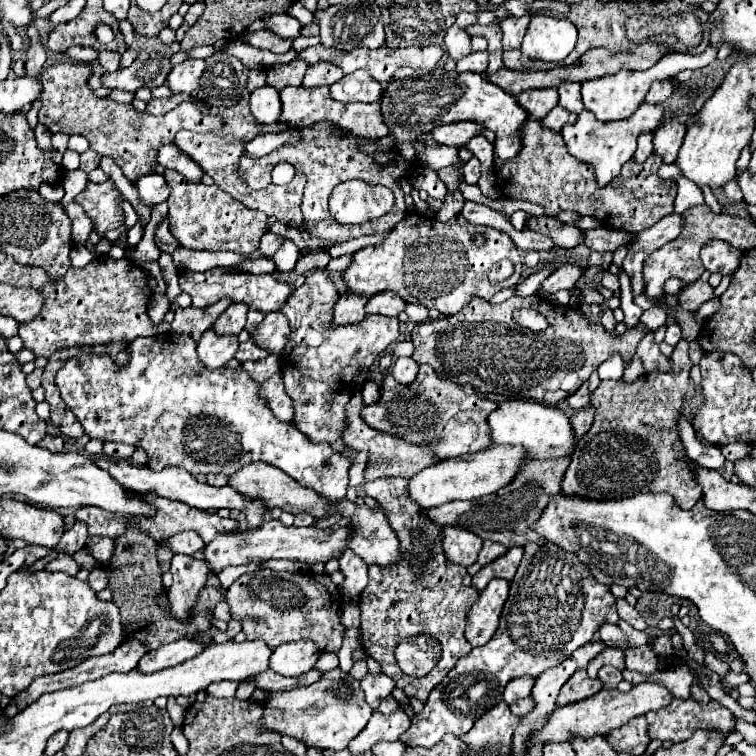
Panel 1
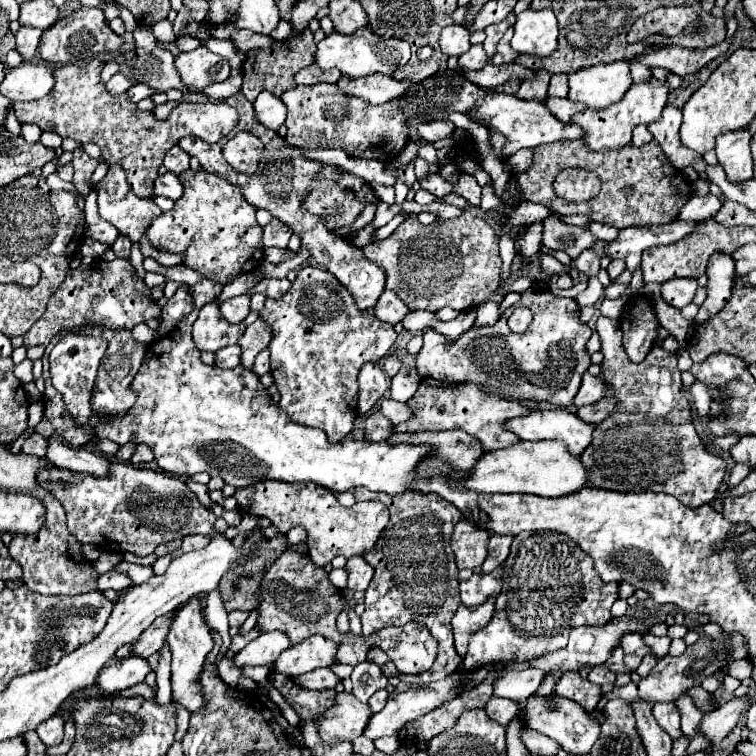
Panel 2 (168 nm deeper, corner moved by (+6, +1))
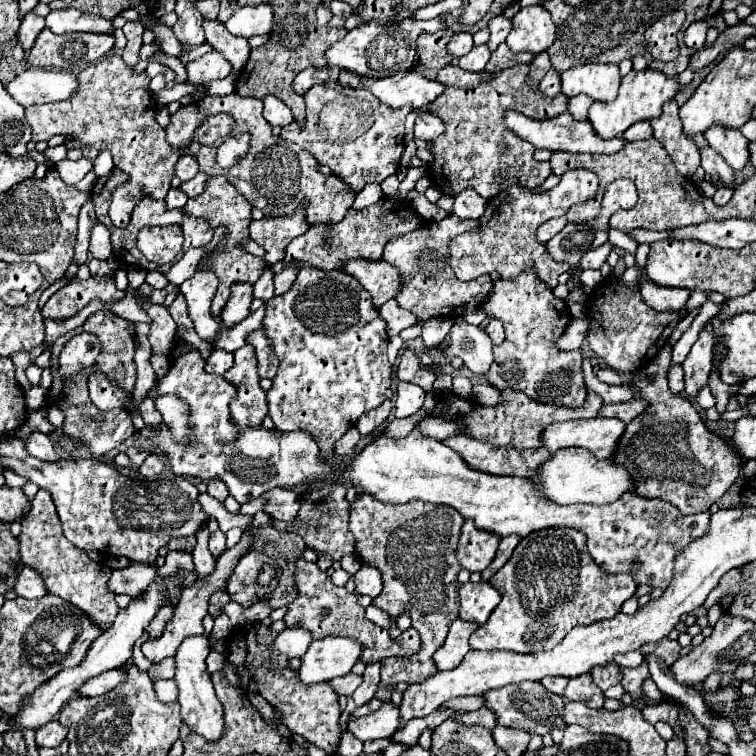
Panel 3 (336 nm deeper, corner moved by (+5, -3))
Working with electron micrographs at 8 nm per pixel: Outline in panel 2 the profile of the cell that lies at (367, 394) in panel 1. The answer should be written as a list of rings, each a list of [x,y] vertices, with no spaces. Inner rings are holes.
[[[383,399],[381,401],[381,413],[389,417],[393,423],[405,423],[413,417],[413,411],[407,403],[397,403],[393,399]]]

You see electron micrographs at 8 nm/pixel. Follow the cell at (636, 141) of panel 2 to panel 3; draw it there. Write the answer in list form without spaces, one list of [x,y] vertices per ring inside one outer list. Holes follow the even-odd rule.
[[[650,121],[634,123],[634,127],[630,127],[630,129],[624,133],[624,139],[626,139],[626,141],[644,141],[644,139],[650,139],[650,137],[652,137]]]

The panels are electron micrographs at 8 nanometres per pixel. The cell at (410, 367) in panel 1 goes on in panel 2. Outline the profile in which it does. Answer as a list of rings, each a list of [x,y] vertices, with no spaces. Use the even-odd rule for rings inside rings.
[[[403,365],[403,369],[391,379],[391,397],[395,401],[407,403],[415,395],[419,383],[421,375],[417,373],[417,369],[413,365]]]

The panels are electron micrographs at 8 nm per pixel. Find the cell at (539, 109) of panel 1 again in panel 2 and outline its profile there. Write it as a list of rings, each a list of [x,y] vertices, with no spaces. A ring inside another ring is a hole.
[[[539,69],[539,71],[535,73],[535,79],[525,79],[525,81],[521,83],[521,89],[519,89],[517,97],[521,97],[521,99],[543,101],[543,99],[547,97],[549,77],[551,77],[551,73],[547,73],[545,69]]]

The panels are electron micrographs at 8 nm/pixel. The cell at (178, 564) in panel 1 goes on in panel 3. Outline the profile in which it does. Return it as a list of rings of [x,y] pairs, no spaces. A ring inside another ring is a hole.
[[[190,635],[176,651],[176,675],[174,681],[178,685],[178,703],[182,707],[182,721],[198,735],[208,741],[216,741],[224,731],[222,719],[222,705],[214,695],[214,687],[210,681],[210,673],[206,669],[206,657],[210,653],[208,639],[204,635]]]

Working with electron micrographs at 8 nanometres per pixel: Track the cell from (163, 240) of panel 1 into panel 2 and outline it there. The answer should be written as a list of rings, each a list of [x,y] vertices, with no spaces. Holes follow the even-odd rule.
[[[111,165],[109,173],[97,183],[97,205],[99,205],[99,215],[109,221],[111,225],[117,227],[117,231],[121,235],[127,235],[131,239],[131,243],[138,243],[140,250],[145,257],[153,257],[155,261],[159,261],[161,265],[170,267],[179,265],[179,261],[183,259],[179,254],[173,254],[166,251],[159,251],[152,247],[145,235],[145,227],[149,223],[149,219],[158,217],[161,213],[159,207],[155,205],[153,199],[141,199],[137,195],[133,195],[127,179],[125,179],[125,171],[119,165]]]

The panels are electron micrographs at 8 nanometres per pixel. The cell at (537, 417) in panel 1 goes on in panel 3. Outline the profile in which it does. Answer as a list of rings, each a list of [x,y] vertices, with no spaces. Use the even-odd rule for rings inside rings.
[[[578,419],[566,423],[552,423],[542,431],[542,447],[550,453],[564,447],[588,449],[598,459],[608,459],[614,453],[618,437],[626,423],[618,419]]]

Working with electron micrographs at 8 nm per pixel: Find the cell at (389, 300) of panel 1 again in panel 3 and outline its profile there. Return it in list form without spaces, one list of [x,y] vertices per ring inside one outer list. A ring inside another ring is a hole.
[[[396,299],[386,301],[386,303],[378,309],[378,313],[380,313],[380,317],[388,323],[388,329],[386,329],[386,331],[388,331],[388,337],[398,335],[402,329],[406,329],[406,327],[410,327],[410,325],[414,325],[414,323],[418,321],[416,315],[412,315],[410,311],[398,307]]]

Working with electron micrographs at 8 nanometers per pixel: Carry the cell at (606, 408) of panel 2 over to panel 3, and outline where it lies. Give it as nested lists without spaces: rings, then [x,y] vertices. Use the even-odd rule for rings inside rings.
[[[636,397],[624,403],[612,403],[612,405],[604,405],[602,411],[598,411],[598,417],[616,417],[624,423],[630,423],[630,419],[634,419],[636,415],[640,415],[646,409],[646,401]]]

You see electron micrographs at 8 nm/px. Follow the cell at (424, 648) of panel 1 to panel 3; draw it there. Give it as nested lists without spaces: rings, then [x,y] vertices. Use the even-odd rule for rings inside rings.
[[[300,557],[296,561],[294,581],[298,587],[298,599],[294,599],[294,603],[286,605],[288,607],[288,611],[284,615],[286,627],[304,627],[306,631],[312,633],[314,639],[322,639],[328,635],[352,637],[354,641],[358,641],[362,645],[362,655],[360,655],[362,663],[374,663],[374,661],[380,661],[386,657],[408,659],[410,655],[416,655],[420,651],[422,641],[420,641],[418,631],[414,631],[414,627],[404,631],[400,637],[392,639],[386,629],[374,625],[372,621],[368,621],[364,617],[364,607],[358,605],[356,593],[348,593],[344,587],[336,587],[330,581],[330,577],[324,571],[320,571],[320,567],[316,563],[310,563],[304,557]]]

